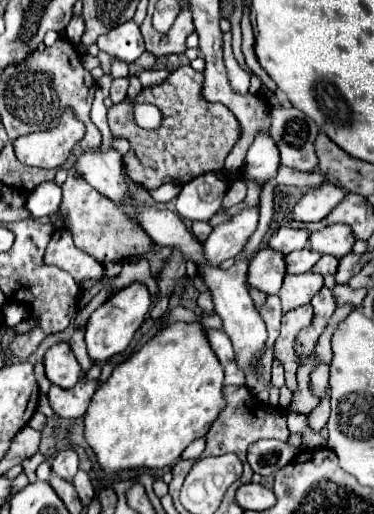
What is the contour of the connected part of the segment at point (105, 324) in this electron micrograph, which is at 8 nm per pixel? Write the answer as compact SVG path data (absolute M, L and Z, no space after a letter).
M132 281L130 285L126 285L124 289L116 291L112 297L108 297L108 301L104 305L100 305L88 319L86 323L86 345L88 345L88 355L94 361L104 363L106 359L122 353L134 333L140 329L140 325L144 323L148 311L150 311L150 293L148 287L144 285L144 281Z

